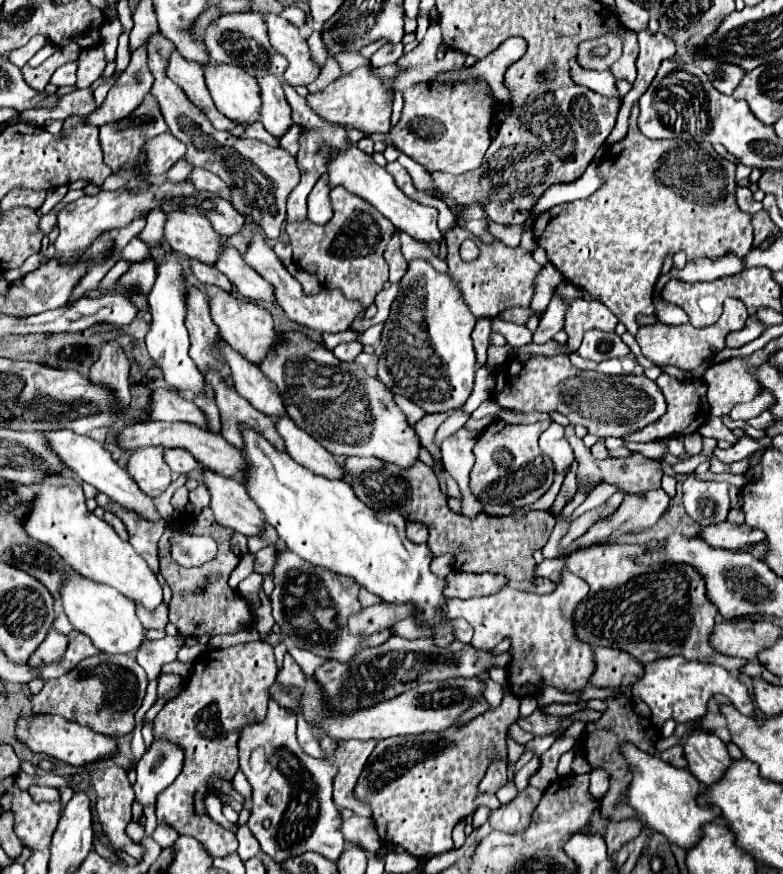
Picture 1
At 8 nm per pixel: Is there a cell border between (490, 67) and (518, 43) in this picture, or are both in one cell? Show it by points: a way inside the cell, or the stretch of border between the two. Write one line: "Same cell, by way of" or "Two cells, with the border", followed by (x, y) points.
Same cell, by way of (491, 68)

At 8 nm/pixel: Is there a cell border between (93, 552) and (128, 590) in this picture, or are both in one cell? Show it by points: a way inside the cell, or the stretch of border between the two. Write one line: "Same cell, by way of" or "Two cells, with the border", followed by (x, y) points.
Same cell, by way of (105, 575)

